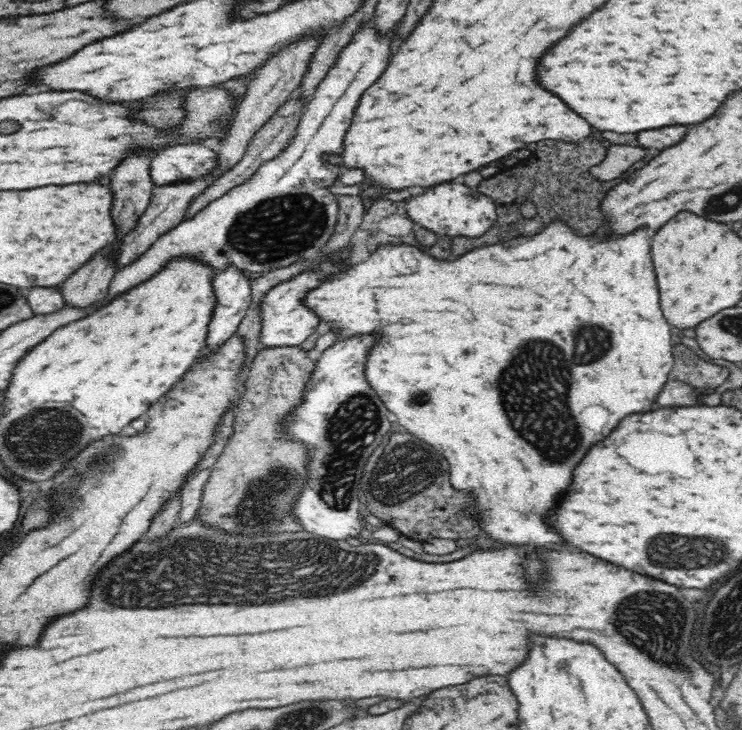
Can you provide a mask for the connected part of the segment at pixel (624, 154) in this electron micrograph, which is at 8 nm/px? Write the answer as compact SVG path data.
M610 146L607 148L606 159L597 166L592 166L591 175L600 181L615 180L644 156L646 150L640 146Z

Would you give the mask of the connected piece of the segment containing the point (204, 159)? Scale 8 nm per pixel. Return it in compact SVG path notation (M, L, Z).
M201 143L177 144L151 158L150 168L157 187L194 182L218 168L218 153Z

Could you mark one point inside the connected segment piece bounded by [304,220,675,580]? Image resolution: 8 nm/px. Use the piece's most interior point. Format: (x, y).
(477, 360)

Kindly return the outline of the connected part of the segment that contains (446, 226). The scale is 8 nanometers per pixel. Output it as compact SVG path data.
M457 180L428 187L423 194L411 196L406 200L406 210L416 227L424 227L440 237L482 236L498 218L496 205L490 197Z

